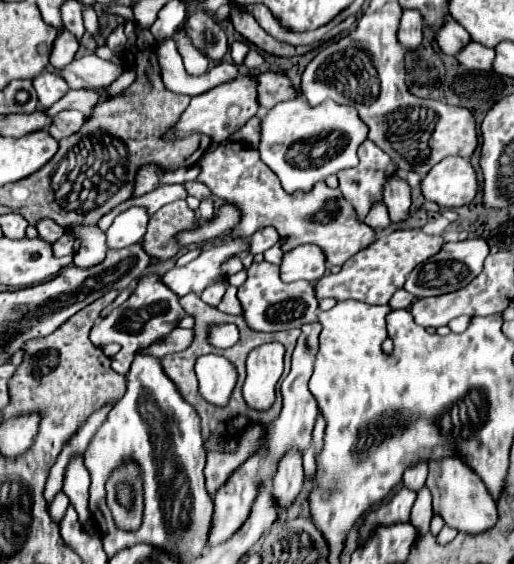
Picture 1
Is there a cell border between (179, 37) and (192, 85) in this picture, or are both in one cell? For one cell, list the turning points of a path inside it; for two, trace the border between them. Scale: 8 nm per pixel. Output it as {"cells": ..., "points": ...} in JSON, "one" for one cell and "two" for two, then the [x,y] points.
{"cells":"two","points":[[172,38],[176,46],[178,46],[178,52],[182,56],[184,68],[188,74],[201,76],[210,67]]}

